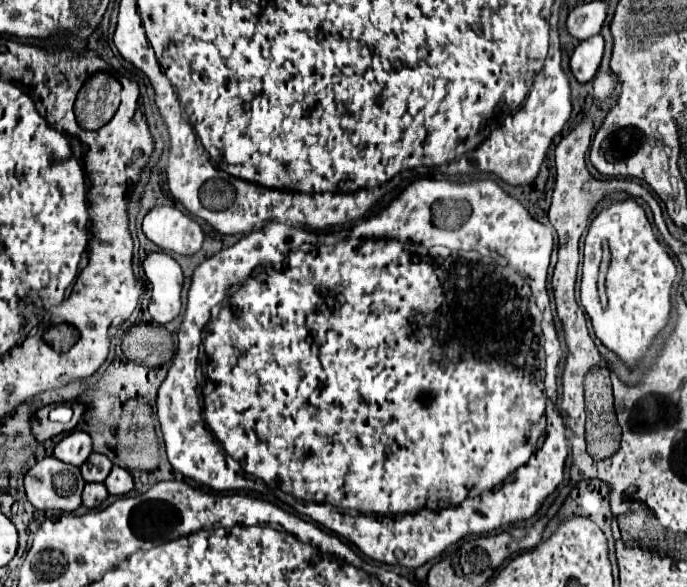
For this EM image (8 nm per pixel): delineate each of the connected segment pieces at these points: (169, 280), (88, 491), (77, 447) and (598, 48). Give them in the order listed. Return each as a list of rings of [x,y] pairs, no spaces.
[[[150,252],[146,254],[142,268],[152,284],[152,298],[148,310],[158,324],[168,324],[180,314],[182,308],[180,292],[184,278],[180,264],[166,252]]]
[[[86,484],[84,494],[82,494],[82,504],[88,508],[96,508],[96,506],[100,506],[100,502],[106,496],[108,496],[108,492],[106,492],[104,484]]]
[[[82,430],[70,432],[70,436],[60,440],[54,448],[54,456],[72,466],[82,466],[90,454],[92,454],[92,440]]]
[[[592,36],[590,40],[584,40],[576,46],[572,58],[570,58],[570,70],[578,82],[588,82],[596,76],[596,70],[600,66],[604,54],[604,38]]]

